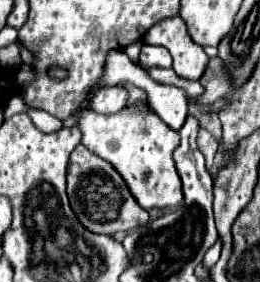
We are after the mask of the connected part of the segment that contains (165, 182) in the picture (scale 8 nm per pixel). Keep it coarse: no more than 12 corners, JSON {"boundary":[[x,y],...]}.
{"boundary":[[146,101],[74,111],[144,209],[182,203],[178,131]]}

